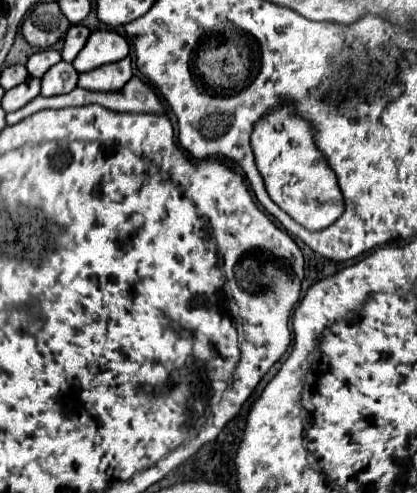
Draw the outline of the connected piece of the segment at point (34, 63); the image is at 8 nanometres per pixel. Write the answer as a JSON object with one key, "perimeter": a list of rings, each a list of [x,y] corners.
{"perimeter":[[[53,48],[41,50],[41,52],[33,54],[33,56],[29,58],[29,62],[27,62],[29,76],[33,76],[33,78],[43,78],[43,74],[45,74],[51,66],[55,66],[57,62],[61,62],[61,52],[59,52],[59,50],[53,50]]]}

